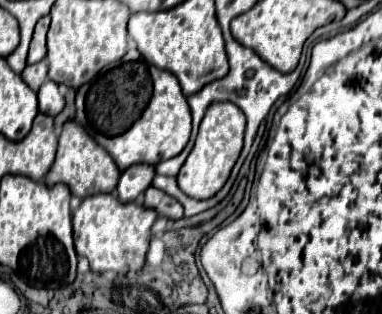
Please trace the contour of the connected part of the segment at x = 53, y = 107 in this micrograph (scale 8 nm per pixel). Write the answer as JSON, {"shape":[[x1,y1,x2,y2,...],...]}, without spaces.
{"shape":[[47,81,47,83,39,89,37,97,39,97,39,111,45,113,45,115,55,117,55,115,59,115,59,113,63,111,63,107,65,107,65,99,63,99,63,95,59,93,59,87,53,85,51,81]]}

